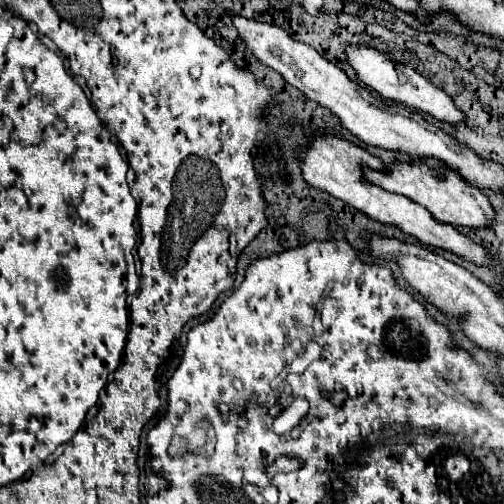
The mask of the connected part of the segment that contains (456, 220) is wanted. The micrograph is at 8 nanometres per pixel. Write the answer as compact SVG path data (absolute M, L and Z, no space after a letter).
M425 159L425 161L413 161L413 163L393 163L387 173L381 171L363 171L365 177L379 185L385 187L391 193L399 193L403 197L409 197L417 205L425 207L435 221L449 223L453 227L489 227L495 221L495 209L491 207L487 195L483 195L479 189L473 185L467 185L457 173L447 169L437 159Z

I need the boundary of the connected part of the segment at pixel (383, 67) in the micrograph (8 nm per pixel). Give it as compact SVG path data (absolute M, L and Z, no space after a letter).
M347 47L347 61L351 63L351 67L357 71L359 79L367 85L367 87L373 87L383 99L389 99L389 101L397 101L397 103L403 103L415 111L421 111L421 113L427 113L439 121L445 121L445 123L451 123L451 125L459 125L465 121L465 113L461 113L453 99L439 87L435 87L429 79L425 79L421 73L417 73L415 69L407 67L407 65L397 65L389 55L377 51L377 49L371 49L371 47Z

